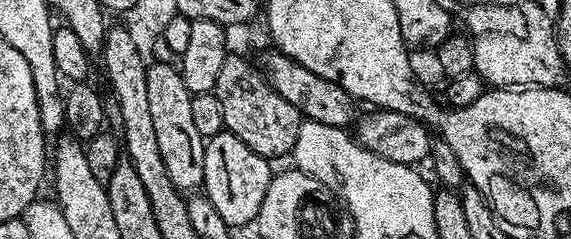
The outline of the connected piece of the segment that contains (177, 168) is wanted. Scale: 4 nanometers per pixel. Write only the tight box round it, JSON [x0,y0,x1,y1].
[146,62,206,192]

